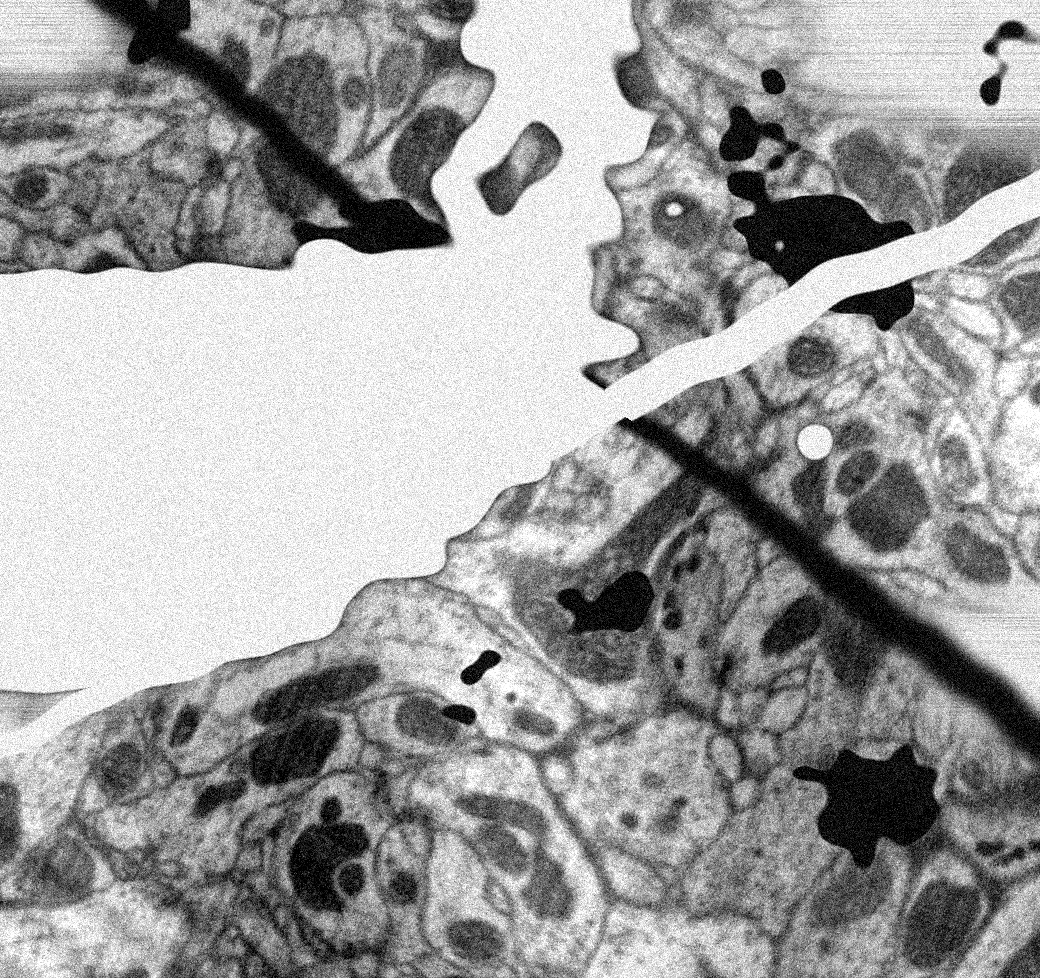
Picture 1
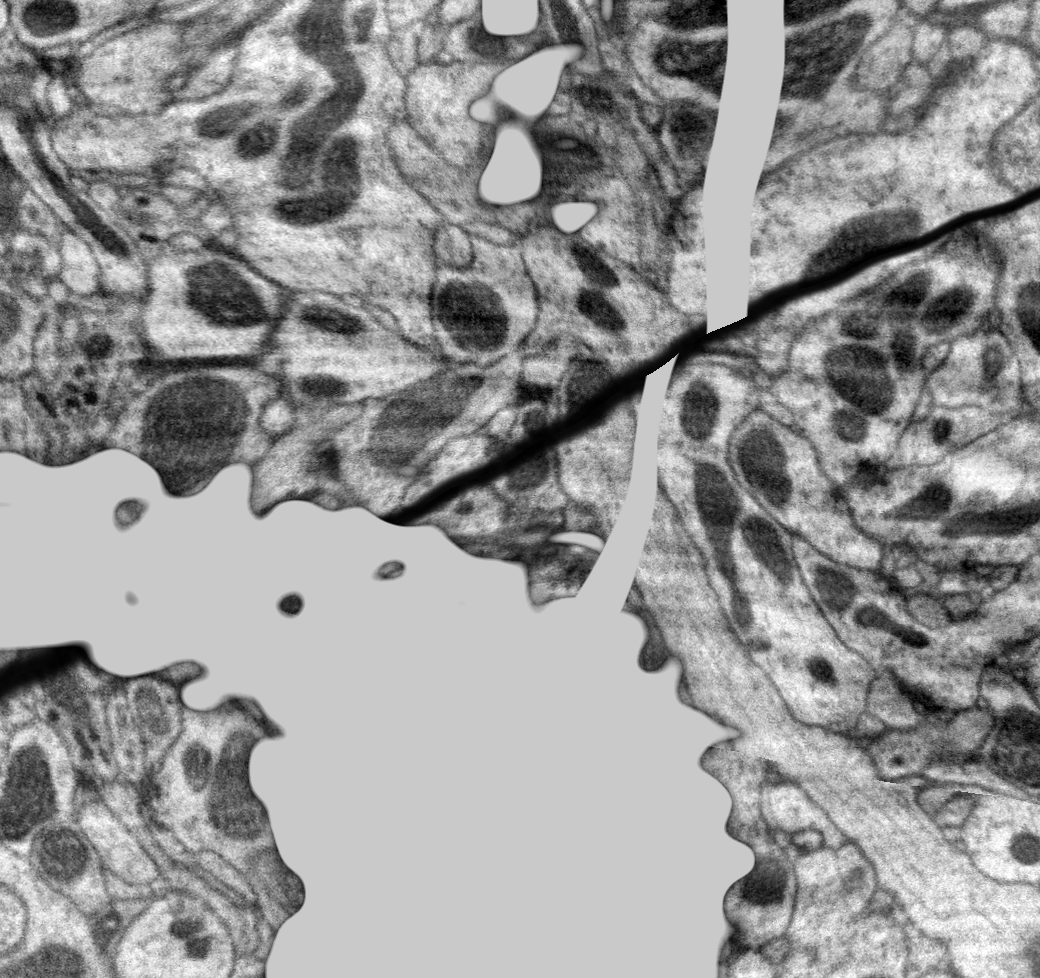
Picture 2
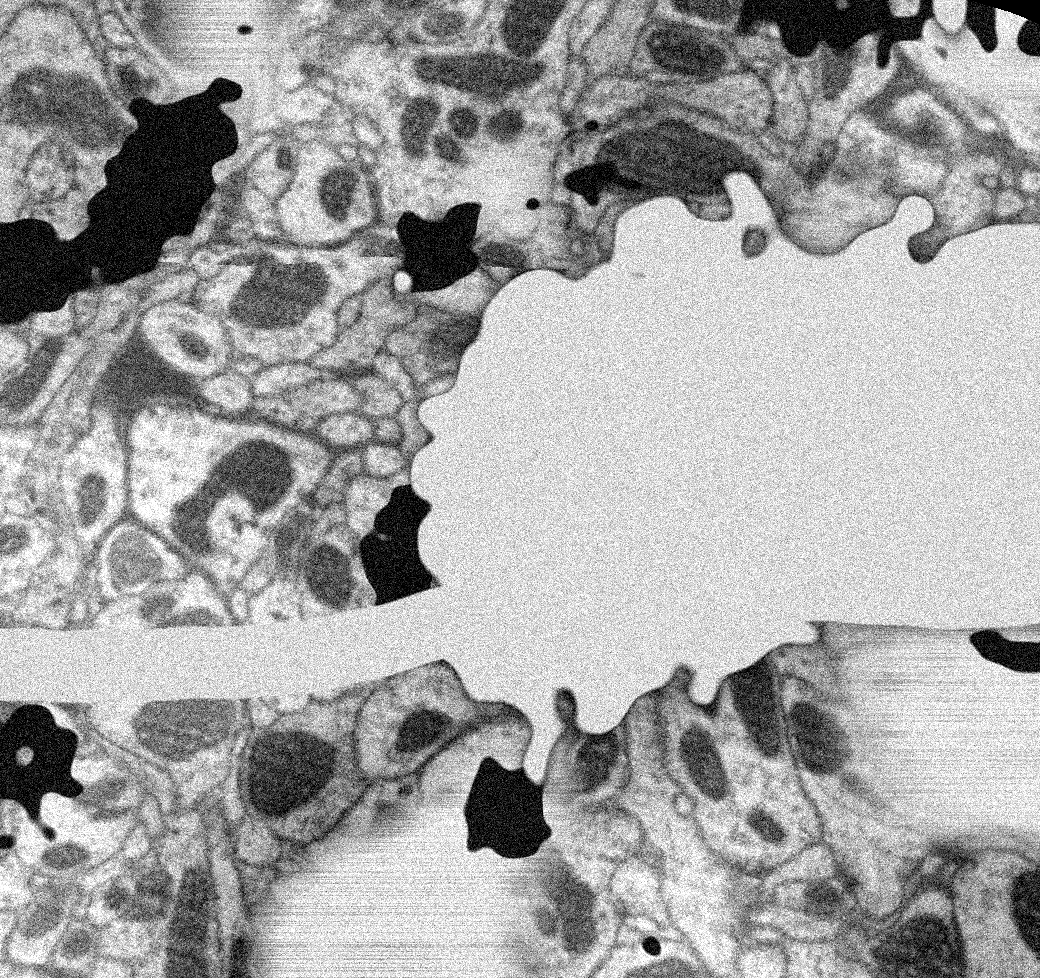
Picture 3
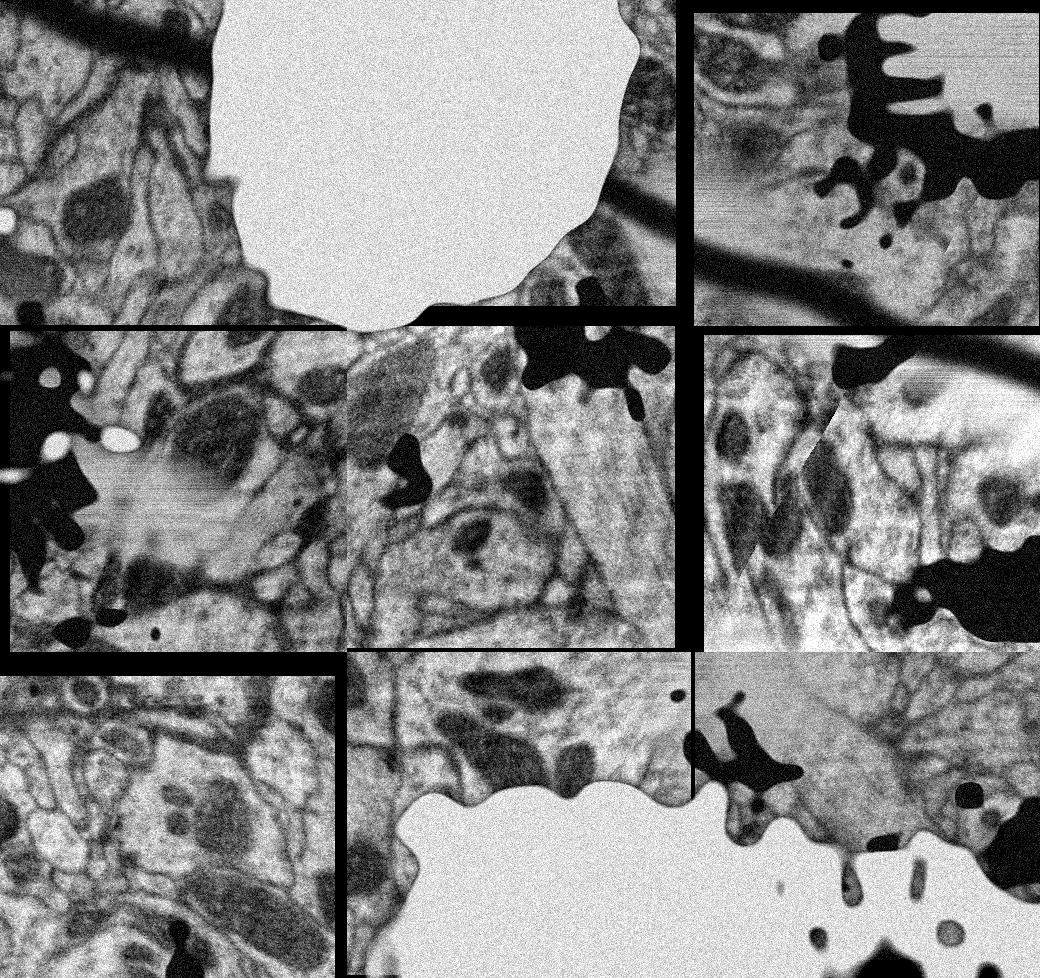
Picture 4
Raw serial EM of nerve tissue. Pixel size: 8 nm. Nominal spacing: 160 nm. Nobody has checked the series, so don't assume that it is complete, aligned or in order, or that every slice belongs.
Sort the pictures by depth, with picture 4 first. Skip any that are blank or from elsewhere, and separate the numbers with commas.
4, 2, 3, 1

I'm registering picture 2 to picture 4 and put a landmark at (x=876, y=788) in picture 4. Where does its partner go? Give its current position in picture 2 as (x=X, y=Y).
(x=892, y=802)

